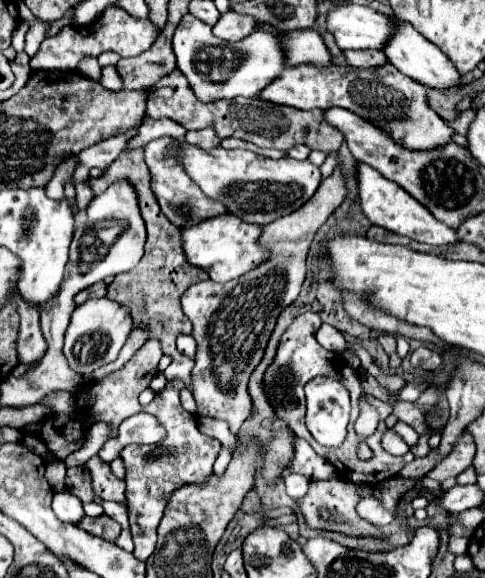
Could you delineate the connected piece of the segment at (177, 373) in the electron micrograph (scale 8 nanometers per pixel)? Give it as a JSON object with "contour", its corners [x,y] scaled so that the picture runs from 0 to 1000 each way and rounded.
{"contour":[[[287,254],[282,261],[266,261],[266,268],[245,268],[225,292],[216,292],[216,303],[208,303],[204,310],[188,310],[188,324],[196,330],[196,337],[212,334],[229,317],[262,310],[274,317],[274,324],[287,334],[287,358],[291,358],[291,372],[299,379],[303,389],[303,424],[299,424],[299,441],[287,452],[287,458],[274,469],[262,472],[245,472],[237,479],[237,486],[225,493],[221,500],[221,514],[233,521],[245,521],[249,528],[266,531],[270,548],[274,548],[274,562],[299,562],[307,566],[307,583],[332,590],[336,611],[353,614],[353,631],[336,642],[344,656],[373,656],[386,666],[394,663],[394,638],[398,638],[398,621],[390,621],[386,614],[369,611],[361,600],[361,587],[373,576],[394,576],[394,559],[381,548],[381,542],[373,538],[373,510],[398,493],[410,490],[419,483],[431,483],[423,469],[414,469],[414,462],[398,462],[386,448],[381,438],[373,431],[373,403],[365,393],[357,393],[357,386],[348,386],[348,379],[340,379],[340,372],[328,362],[328,351],[311,330],[311,303],[307,303],[307,289],[299,282],[299,268],[295,268],[295,254]]]}

